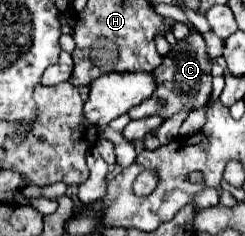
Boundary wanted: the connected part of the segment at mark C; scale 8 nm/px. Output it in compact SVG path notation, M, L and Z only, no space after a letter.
M191 33L185 41L179 41L171 47L171 51L163 57L163 63L153 71L157 77L155 93L143 101L141 105L129 111L131 119L145 119L149 115L161 115L163 119L173 117L183 109L201 109L211 97L211 59L205 53L205 41L201 33Z

